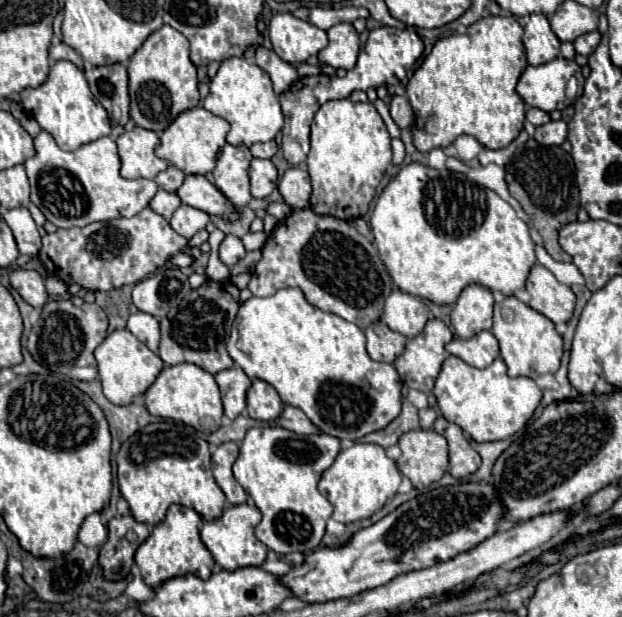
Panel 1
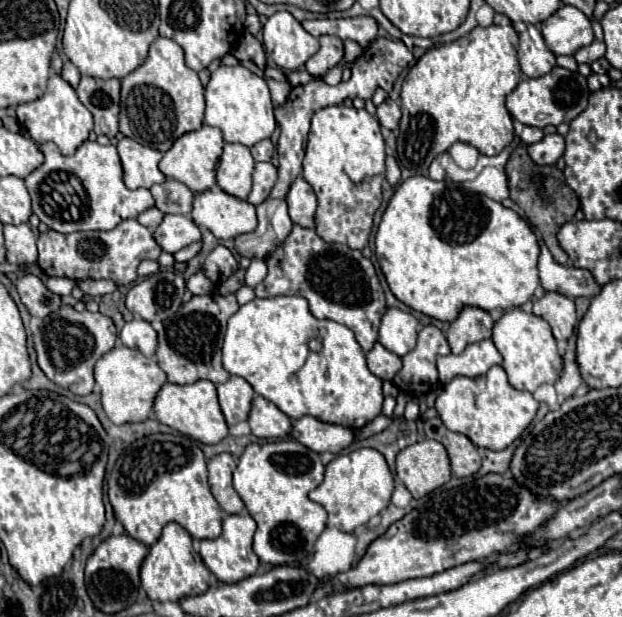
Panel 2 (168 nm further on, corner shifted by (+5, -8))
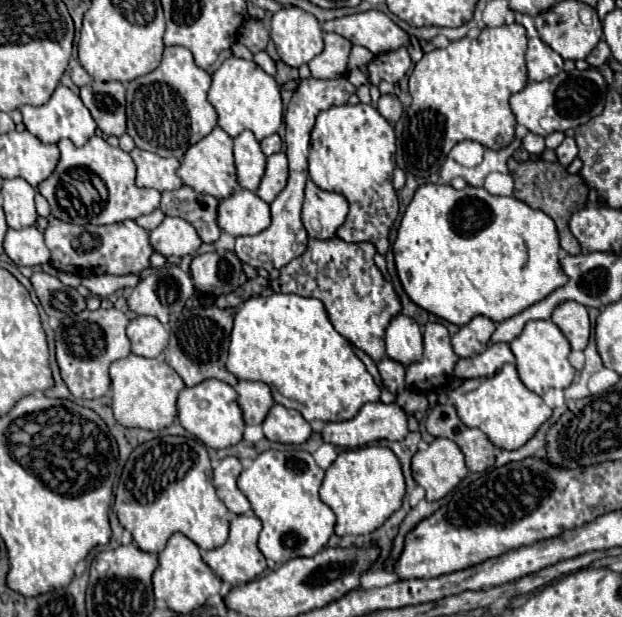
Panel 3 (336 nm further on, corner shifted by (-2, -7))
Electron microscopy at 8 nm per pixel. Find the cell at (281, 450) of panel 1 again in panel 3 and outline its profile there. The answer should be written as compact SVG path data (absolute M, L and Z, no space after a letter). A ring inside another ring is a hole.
M266 450L250 468L242 470L238 488L250 500L254 514L262 520L264 528L258 538L260 552L284 564L298 556L318 554L334 534L334 512L320 500L318 490L324 478L324 470L318 468L312 454L304 450Z

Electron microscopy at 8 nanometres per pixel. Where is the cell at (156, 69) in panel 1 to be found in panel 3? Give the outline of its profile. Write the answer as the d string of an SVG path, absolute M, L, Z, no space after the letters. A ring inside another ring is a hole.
M184 46L164 48L162 64L126 86L128 134L140 150L156 152L158 156L174 156L182 160L184 152L208 136L216 126L216 110L206 100L212 76L196 66L194 56Z

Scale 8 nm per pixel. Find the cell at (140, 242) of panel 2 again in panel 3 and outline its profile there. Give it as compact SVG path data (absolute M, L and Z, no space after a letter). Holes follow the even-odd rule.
M48 218L48 228L44 230L46 246L52 252L52 266L62 272L74 272L78 276L98 276L98 274L140 274L148 268L152 256L152 246L148 242L148 232L140 228L134 220L124 220L110 226L76 226L64 220Z

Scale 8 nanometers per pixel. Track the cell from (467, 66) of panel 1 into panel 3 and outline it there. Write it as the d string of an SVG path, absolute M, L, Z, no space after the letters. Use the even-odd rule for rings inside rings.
M504 24L498 28L484 28L480 38L460 38L450 42L446 48L432 50L416 62L409 76L408 90L412 96L412 104L408 110L408 126L402 134L404 146L404 162L406 170L418 178L432 178L440 172L448 152L454 144L462 140L476 140L486 148L500 150L506 148L514 140L516 118L510 110L510 96L520 92L528 84L528 74L524 54L526 54L526 30L520 24Z

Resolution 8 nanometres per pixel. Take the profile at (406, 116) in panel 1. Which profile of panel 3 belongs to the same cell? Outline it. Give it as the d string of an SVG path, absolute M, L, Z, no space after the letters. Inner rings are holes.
M396 94L380 96L380 100L378 100L378 112L388 122L396 122L400 118L400 114L402 114L402 102L396 98Z

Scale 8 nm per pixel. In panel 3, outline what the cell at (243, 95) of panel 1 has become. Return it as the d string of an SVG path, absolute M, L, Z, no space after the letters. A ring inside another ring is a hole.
M230 56L220 64L220 68L212 74L212 86L208 90L208 102L218 112L218 126L230 134L238 136L244 128L252 130L256 140L262 140L274 134L282 124L282 98L278 82L266 74L254 60L234 58Z

